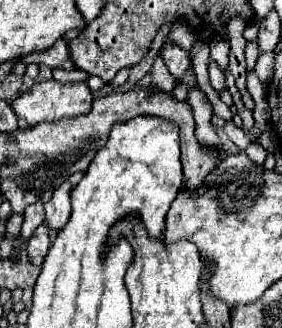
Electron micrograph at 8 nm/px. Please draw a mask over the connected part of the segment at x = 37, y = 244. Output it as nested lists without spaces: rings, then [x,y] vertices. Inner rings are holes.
[[[41,225],[41,227],[37,227],[37,231],[33,233],[33,237],[27,243],[27,257],[33,265],[41,267],[47,251],[49,251],[49,229],[47,229],[47,225]]]

